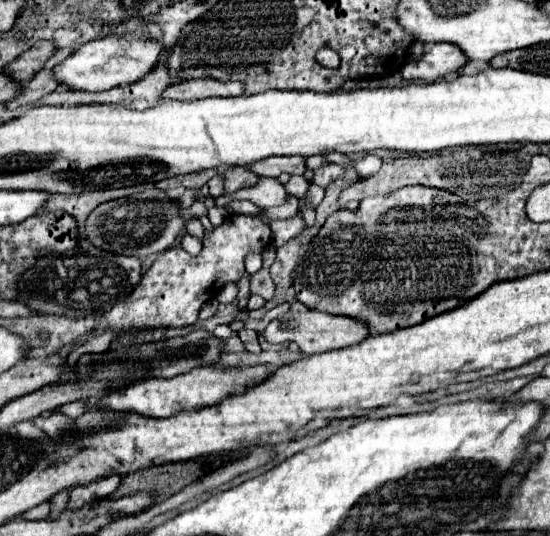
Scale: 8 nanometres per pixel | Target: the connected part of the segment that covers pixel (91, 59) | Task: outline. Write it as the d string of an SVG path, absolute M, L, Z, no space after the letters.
M150 20L148 26L126 32L124 36L106 36L78 46L72 52L72 56L68 56L56 68L54 74L60 84L70 86L72 90L100 92L100 90L110 90L114 86L128 86L144 78L158 64L158 56L162 48L164 48L162 28L154 20Z

